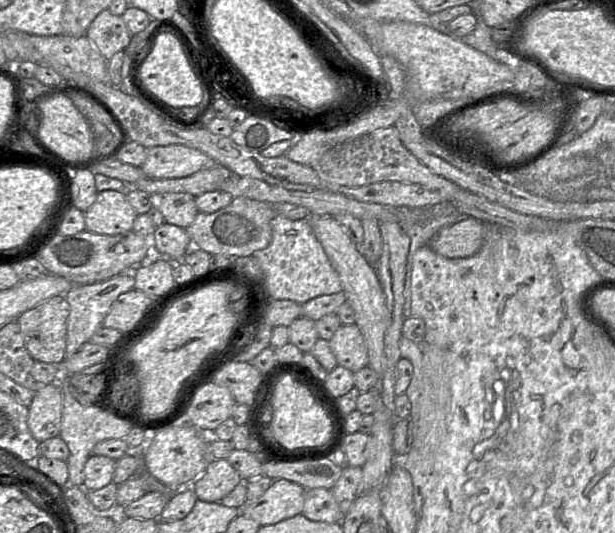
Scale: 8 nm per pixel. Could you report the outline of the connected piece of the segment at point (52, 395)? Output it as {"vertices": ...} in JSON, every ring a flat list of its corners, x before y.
{"vertices":[[58,383,39,385,28,406,28,427,33,437,42,442,59,436,62,418,62,396]]}

